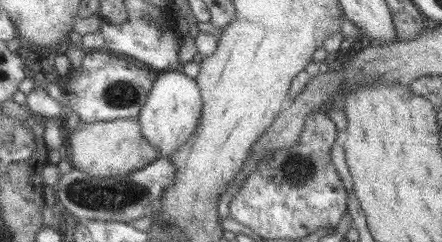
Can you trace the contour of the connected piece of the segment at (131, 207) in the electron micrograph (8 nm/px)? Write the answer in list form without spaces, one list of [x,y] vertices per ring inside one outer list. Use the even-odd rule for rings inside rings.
[[[159,157],[140,170],[124,176],[95,178],[72,168],[67,174],[60,176],[56,183],[55,195],[59,204],[78,221],[119,220],[121,223],[131,225],[134,220],[145,214],[148,203],[159,200],[163,192],[173,185],[173,179],[175,168],[165,157]],[[111,216],[115,219],[111,219]]]

